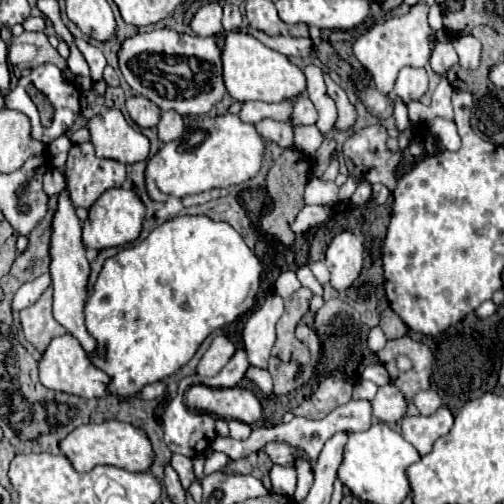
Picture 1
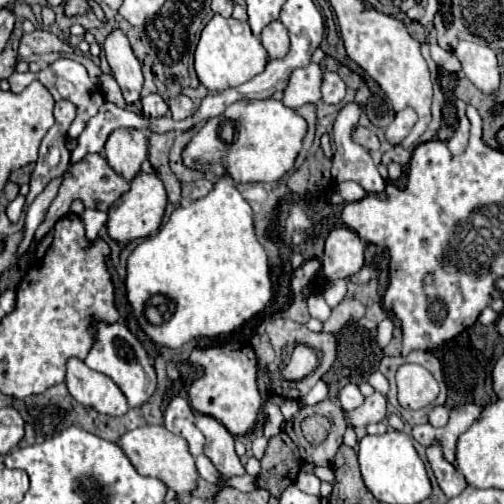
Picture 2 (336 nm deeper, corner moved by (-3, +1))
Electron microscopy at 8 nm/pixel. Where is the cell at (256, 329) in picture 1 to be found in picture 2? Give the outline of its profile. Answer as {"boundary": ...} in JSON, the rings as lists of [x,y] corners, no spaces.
{"boundary":[[[269,399],[263,405],[263,415],[265,415],[265,437],[271,439],[273,435],[279,435],[283,431],[283,423],[285,423],[281,407]]]}

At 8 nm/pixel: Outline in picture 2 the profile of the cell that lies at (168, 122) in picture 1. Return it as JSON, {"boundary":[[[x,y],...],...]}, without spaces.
{"boundary":[[[179,95],[179,97],[171,97],[167,101],[169,105],[169,111],[171,111],[171,117],[175,121],[181,121],[181,119],[187,119],[193,115],[193,101],[185,95]]]}

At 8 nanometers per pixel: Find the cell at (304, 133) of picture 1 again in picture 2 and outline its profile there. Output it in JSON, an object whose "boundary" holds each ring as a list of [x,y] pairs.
{"boundary":[[[317,63],[299,67],[289,75],[289,83],[283,91],[281,101],[289,109],[297,109],[307,103],[317,103],[321,99],[319,85],[321,85],[321,67]]]}

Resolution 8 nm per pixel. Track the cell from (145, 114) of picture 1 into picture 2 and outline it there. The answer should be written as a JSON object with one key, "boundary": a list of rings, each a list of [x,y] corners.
{"boundary":[[[157,93],[141,97],[141,107],[143,107],[145,117],[163,117],[163,115],[169,113],[167,103]]]}

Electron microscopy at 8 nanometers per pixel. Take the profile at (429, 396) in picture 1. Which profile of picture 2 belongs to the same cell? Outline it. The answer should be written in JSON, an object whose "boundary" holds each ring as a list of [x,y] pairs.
{"boundary":[[[431,407],[429,411],[429,423],[433,427],[443,427],[449,419],[449,409],[447,407]]]}

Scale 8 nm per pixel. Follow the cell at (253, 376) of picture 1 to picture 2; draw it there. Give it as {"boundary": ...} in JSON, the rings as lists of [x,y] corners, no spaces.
{"boundary":[[[299,473],[297,479],[295,479],[295,485],[297,485],[301,491],[309,493],[309,495],[319,495],[319,483],[321,483],[321,481],[319,481],[315,475],[309,475],[309,473]]]}

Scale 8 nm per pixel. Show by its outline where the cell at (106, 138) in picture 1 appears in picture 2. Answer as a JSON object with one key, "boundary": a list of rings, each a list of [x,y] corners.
{"boundary":[[[117,129],[109,135],[103,155],[115,173],[131,181],[147,159],[147,137],[137,129]]]}

